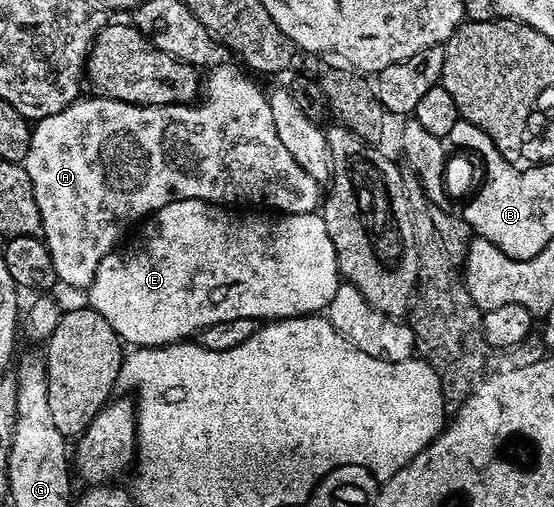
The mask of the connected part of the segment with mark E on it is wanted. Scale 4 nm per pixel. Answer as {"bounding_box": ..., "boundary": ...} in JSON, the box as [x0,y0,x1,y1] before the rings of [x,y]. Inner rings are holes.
{"bounding_box":[85,199,341,348],"boundary":[[[178,199],[157,209],[152,215],[148,215],[146,219],[142,220],[141,226],[134,232],[134,235],[135,240],[132,243],[124,242],[122,246],[110,251],[103,258],[101,265],[97,265],[97,273],[93,277],[91,286],[85,291],[86,302],[89,306],[97,313],[101,313],[101,317],[105,317],[105,321],[109,321],[109,325],[113,325],[120,340],[132,348],[166,347],[169,343],[187,341],[196,333],[204,331],[209,325],[217,325],[217,321],[237,321],[237,317],[249,317],[260,321],[311,317],[327,308],[329,301],[333,301],[333,293],[337,293],[341,282],[333,241],[329,237],[329,229],[325,229],[322,214],[315,211],[297,213],[296,215],[236,213],[218,203],[206,203],[200,199]]]}

